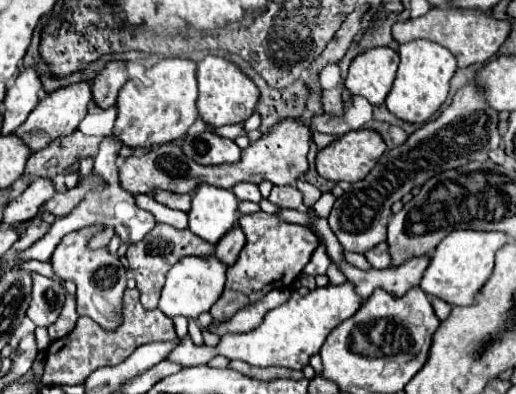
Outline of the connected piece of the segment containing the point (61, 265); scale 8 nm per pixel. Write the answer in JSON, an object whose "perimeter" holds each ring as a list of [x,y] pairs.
{"perimeter":[[[91,226],[91,228],[67,234],[59,242],[51,264],[53,264],[53,270],[59,278],[73,280],[77,284],[77,314],[89,316],[103,330],[115,330],[115,328],[119,328],[119,324],[123,320],[121,300],[123,300],[127,276],[125,276],[125,268],[123,268],[121,260],[117,256],[111,256],[107,252],[107,248],[101,248],[101,250],[89,250],[87,248],[89,238],[101,230],[103,228]]]}

